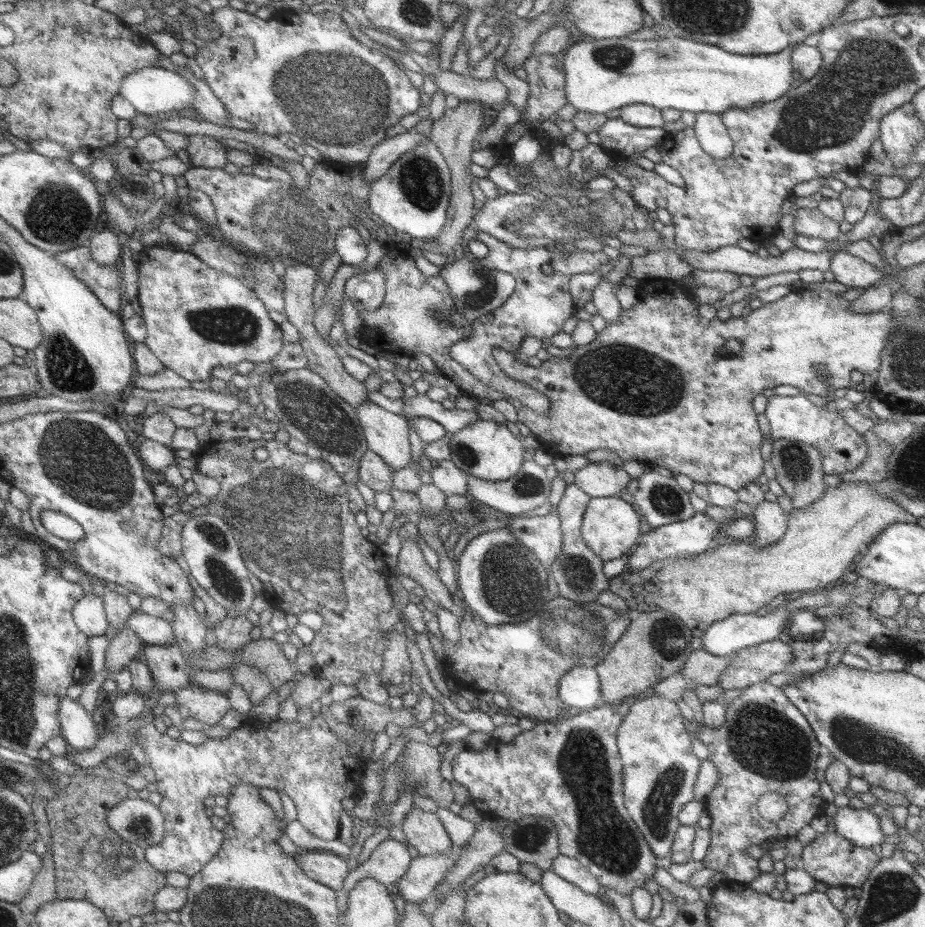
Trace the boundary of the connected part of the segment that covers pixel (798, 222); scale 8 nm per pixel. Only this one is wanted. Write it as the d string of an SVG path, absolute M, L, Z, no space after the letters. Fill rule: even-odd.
M793 209L796 216L794 230L796 234L808 236L810 238L824 239L832 241L841 235L839 223L830 220L817 209Z

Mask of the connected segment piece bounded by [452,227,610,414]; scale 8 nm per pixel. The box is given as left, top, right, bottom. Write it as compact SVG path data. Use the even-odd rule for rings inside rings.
M473 227L464 235L464 246L470 248L470 240L478 239L489 248L488 255L482 259L482 264L490 267L490 270L510 274L515 278L514 292L492 312L492 322L472 322L470 336L464 341L453 346L453 358L460 362L474 378L486 383L486 386L503 392L503 396L520 401L525 407L531 408L538 414L548 412L550 403L548 397L542 392L534 390L523 382L512 380L506 376L504 371L498 367L491 353L494 348L502 348L514 353L526 336L532 336L536 340L552 338L554 334L562 331L562 326L568 318L573 316L575 309L572 295L569 291L569 280L571 276L580 273L590 273L599 270L609 262L609 257L603 251L574 251L564 253L558 246L554 250L544 246L532 246L530 248L512 247L509 243L493 238L492 235L482 233ZM542 266L552 266L554 273L546 275Z

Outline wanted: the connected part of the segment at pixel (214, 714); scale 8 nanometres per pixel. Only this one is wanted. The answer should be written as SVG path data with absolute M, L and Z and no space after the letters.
M196 683L175 692L175 695L177 704L190 709L191 716L206 726L218 724L232 710L232 702L228 695L206 690Z

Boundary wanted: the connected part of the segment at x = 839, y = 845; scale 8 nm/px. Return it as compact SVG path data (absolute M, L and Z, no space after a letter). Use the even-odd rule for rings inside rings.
M826 831L816 836L813 842L804 846L799 867L804 869L817 882L825 882L829 887L860 887L871 870L881 861L871 849L861 848L850 843L842 835Z

